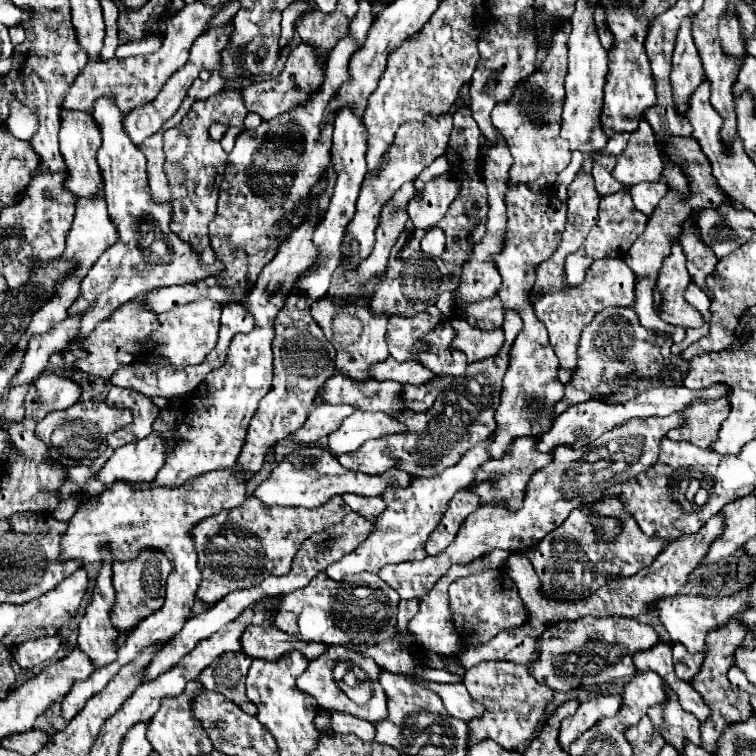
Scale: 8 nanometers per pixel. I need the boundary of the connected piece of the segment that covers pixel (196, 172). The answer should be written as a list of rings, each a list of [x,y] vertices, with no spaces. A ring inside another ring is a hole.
[[[225,89],[219,95],[193,103],[189,113],[183,117],[183,121],[177,127],[165,131],[165,155],[167,155],[165,173],[169,179],[171,203],[173,203],[171,231],[179,235],[183,241],[191,243],[203,263],[215,261],[215,253],[209,245],[209,223],[217,209],[219,183],[227,167],[227,153],[221,149],[217,141],[209,137],[209,127],[211,123],[241,127],[245,115],[247,109],[241,99],[241,91]]]

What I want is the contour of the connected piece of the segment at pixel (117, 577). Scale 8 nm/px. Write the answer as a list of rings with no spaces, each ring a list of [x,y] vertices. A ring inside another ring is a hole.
[[[153,549],[143,551],[137,559],[125,563],[113,563],[113,587],[115,587],[115,603],[111,609],[111,623],[119,633],[127,633],[135,629],[139,621],[159,607],[163,607],[165,595],[165,581],[171,573],[169,559]]]

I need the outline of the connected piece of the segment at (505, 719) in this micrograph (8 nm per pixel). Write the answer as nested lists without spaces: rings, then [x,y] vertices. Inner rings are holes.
[[[511,661],[479,663],[471,669],[467,669],[463,683],[465,683],[469,695],[485,707],[485,713],[479,719],[471,719],[471,723],[467,723],[469,745],[479,743],[483,739],[493,739],[507,751],[515,751],[517,745],[521,745],[521,743],[529,741],[529,737],[533,737],[535,727],[553,697],[551,687],[537,683],[537,679],[531,675],[527,665],[519,665],[519,663],[511,663]]]

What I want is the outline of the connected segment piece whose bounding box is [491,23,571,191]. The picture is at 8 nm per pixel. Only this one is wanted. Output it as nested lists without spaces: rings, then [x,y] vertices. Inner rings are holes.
[[[569,23],[557,27],[551,33],[551,41],[547,47],[547,57],[539,73],[533,73],[529,79],[515,87],[513,97],[507,103],[499,103],[493,113],[493,125],[499,129],[503,139],[509,145],[509,151],[515,159],[511,167],[511,185],[525,183],[531,185],[533,191],[543,191],[553,185],[557,175],[569,165],[571,151],[565,139],[559,137],[561,129],[561,111],[565,101],[563,79],[567,75],[567,35]],[[565,41],[565,43],[563,43]]]

